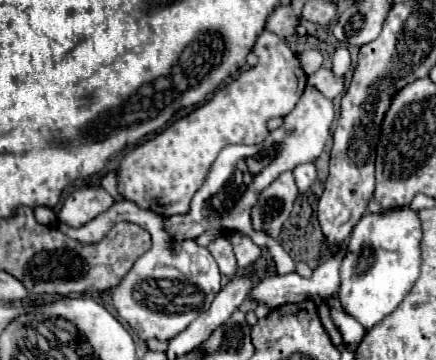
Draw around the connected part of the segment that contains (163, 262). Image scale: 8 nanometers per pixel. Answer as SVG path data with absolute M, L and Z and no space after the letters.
M129 200L115 202L107 212L99 214L81 228L71 228L65 224L59 224L59 228L77 242L91 244L106 236L109 228L119 218L127 218L129 222L143 226L153 238L153 248L145 252L141 260L135 262L133 270L129 270L125 280L115 290L111 290L113 306L143 342L151 338L171 340L173 336L183 332L201 312L205 312L213 302L213 294L221 290L221 274L215 258L195 240L175 242L163 228L163 218L159 214L151 210L141 210Z

